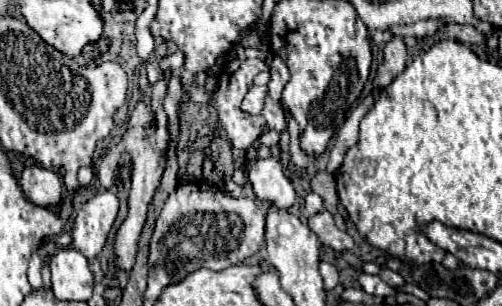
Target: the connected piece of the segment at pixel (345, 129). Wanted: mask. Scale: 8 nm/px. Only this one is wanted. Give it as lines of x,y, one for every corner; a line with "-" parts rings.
369,95
367,99
363,99
357,105
357,109
345,119
341,129
337,131
335,143
333,143
331,153
329,153
329,163
327,163
329,173
335,173
339,169
339,165
341,165
341,161
345,157
345,151
357,143
357,139
359,139
359,121
373,107
373,101
375,101
375,95

